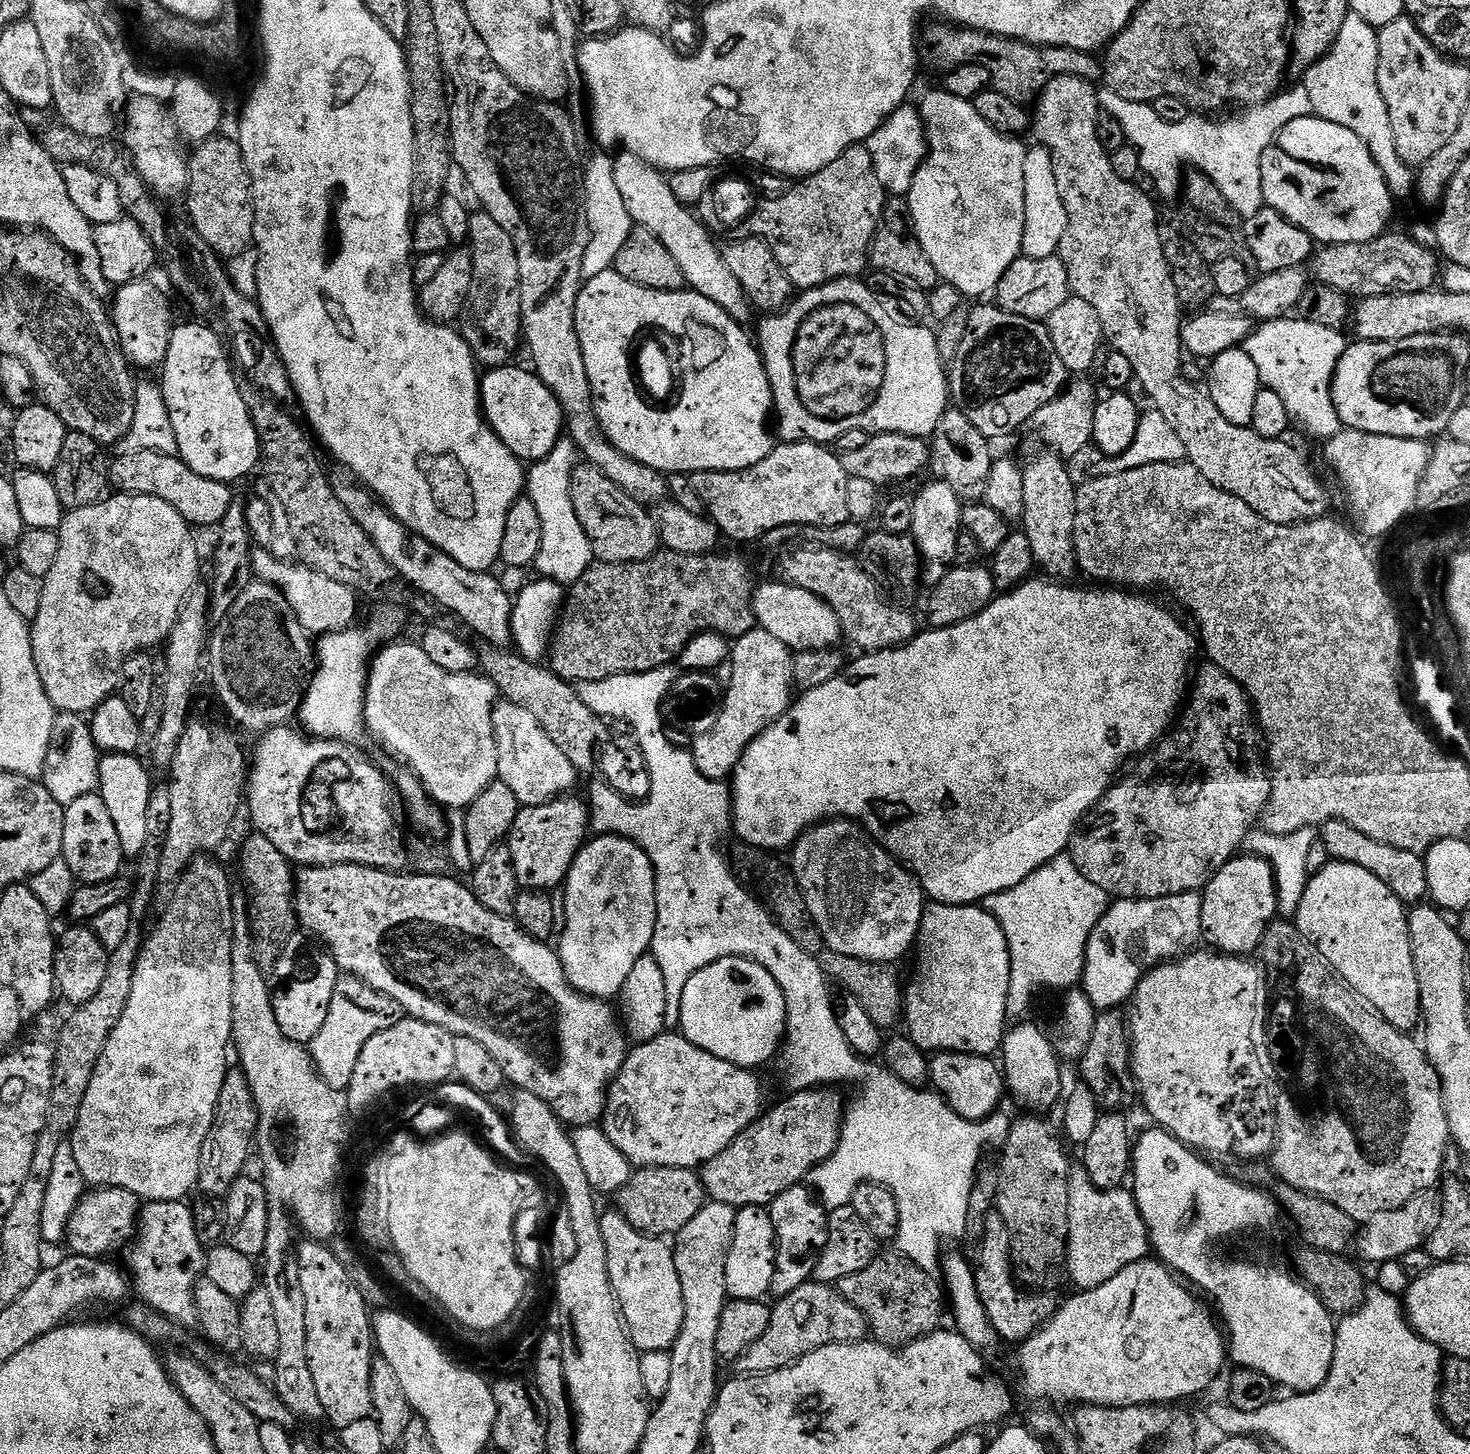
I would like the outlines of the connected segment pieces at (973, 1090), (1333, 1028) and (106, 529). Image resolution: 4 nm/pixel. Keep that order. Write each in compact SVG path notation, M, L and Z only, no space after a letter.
M937 1052L931 1057L928 1074L930 1084L939 1092L940 1099L962 1118L979 1122L988 1119L1001 1107L1000 1099L1005 1099L1006 1085L999 1063L992 1056L975 1056L965 1052Z
M1284 918L1273 920L1268 925L1260 948L1262 953L1264 952L1263 967L1266 969L1266 979L1270 985L1270 996L1274 1001L1270 1012L1278 1014L1280 1019L1288 1012L1291 1024L1298 1029L1297 1034L1288 1034L1286 1026L1278 1026L1278 1044L1272 1047L1273 1060L1278 1064L1279 1078L1288 1078L1290 1082L1296 1084L1290 1108L1278 1108L1278 1135L1276 1145L1270 1153L1270 1167L1278 1177L1279 1183L1294 1186L1294 1190L1309 1192L1311 1196L1320 1196L1326 1202L1338 1206L1338 1210L1350 1214L1350 1218L1354 1218L1357 1222L1367 1222L1374 1214L1382 1214L1386 1210L1398 1210L1398 1206L1410 1202L1414 1194L1427 1188L1436 1188L1441 1183L1442 1173L1446 1167L1446 1157L1450 1152L1450 1137L1442 1082L1434 1066L1428 1061L1427 1052L1417 1041L1415 1044L1411 1040L1413 1037L1409 1033L1399 1032L1397 1028L1390 1026L1390 1022L1386 1022L1386 1018L1382 1018L1382 1014L1378 1014L1378 1010L1374 1010L1374 1006L1370 1006L1370 1002L1366 1002L1362 994L1358 994L1349 984L1344 983L1326 962L1326 958L1322 958L1320 951L1296 929L1295 923Z
M109 495L94 506L68 512L58 531L60 533L58 559L54 561L54 570L50 570L48 577L43 580L42 606L30 622L34 666L38 666L38 678L42 678L42 686L50 702L56 707L57 713L91 714L102 701L117 691L120 671L131 656L135 656L137 652L148 652L153 650L152 648L159 649L167 641L168 635L174 630L174 622L178 618L184 599L197 587L196 579L200 576L200 552L196 549L195 538L192 537L193 529L182 518L182 514L178 514L178 510L170 506L170 502L162 502L162 498L153 496Z

